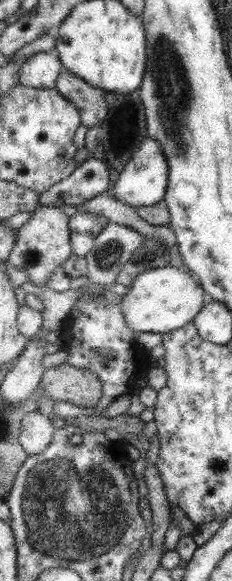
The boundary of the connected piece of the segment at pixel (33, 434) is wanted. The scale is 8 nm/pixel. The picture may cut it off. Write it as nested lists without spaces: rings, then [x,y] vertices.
[[[38,410],[24,418],[22,430],[19,442],[23,445],[26,453],[31,456],[47,451],[57,428],[54,428],[50,419],[42,416]]]

